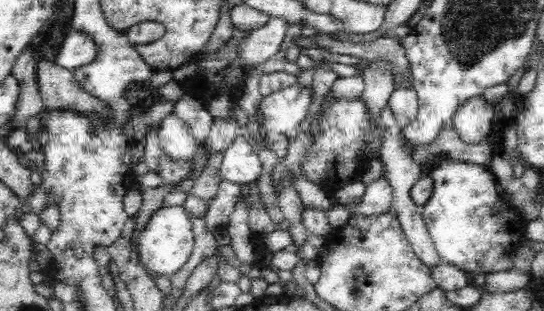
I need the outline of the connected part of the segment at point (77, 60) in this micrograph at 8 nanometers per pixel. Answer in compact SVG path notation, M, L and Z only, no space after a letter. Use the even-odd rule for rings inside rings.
M71 27L55 55L55 62L59 67L72 71L91 63L95 53L97 53L97 46L93 38Z

